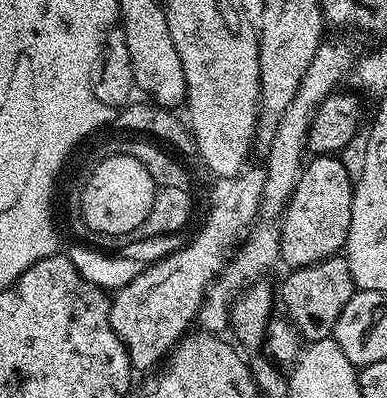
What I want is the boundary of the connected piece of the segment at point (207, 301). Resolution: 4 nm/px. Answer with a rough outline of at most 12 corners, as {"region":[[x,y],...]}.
{"region":[[279,226],[247,231],[199,309],[198,325],[222,335],[231,306],[280,265]]}

